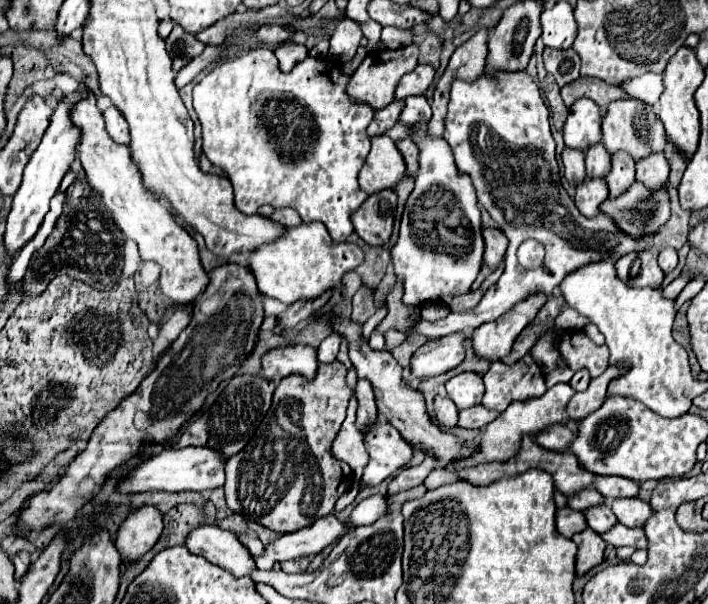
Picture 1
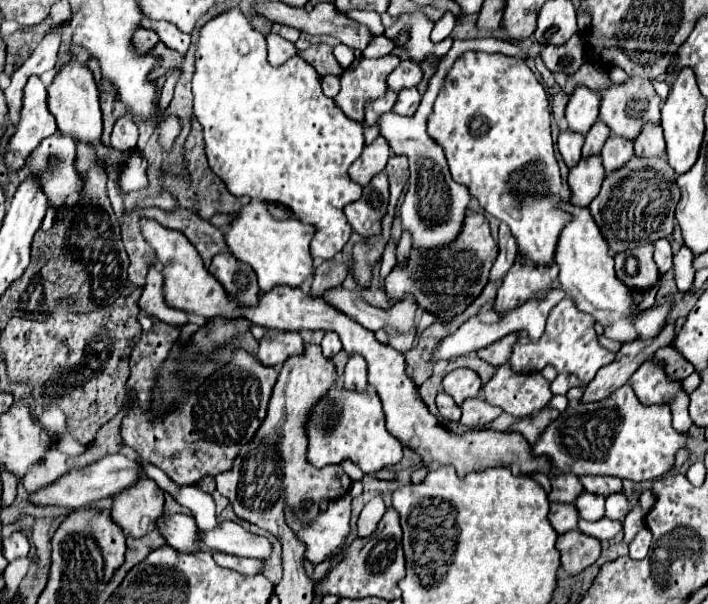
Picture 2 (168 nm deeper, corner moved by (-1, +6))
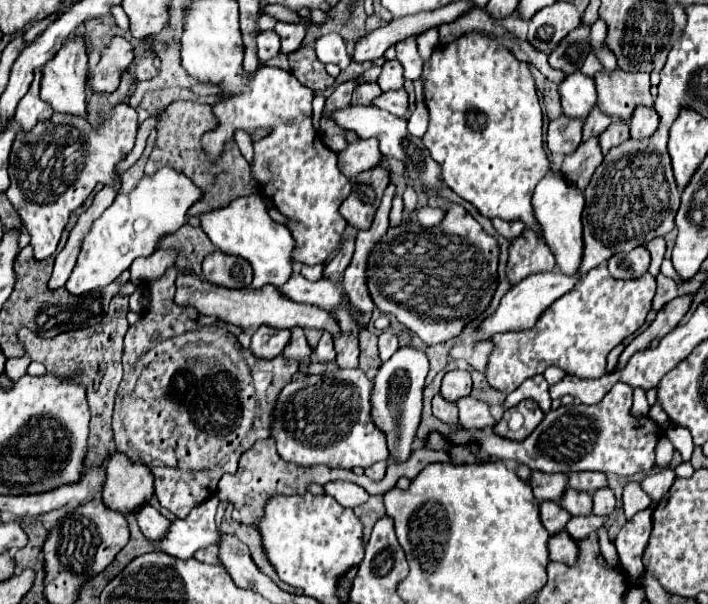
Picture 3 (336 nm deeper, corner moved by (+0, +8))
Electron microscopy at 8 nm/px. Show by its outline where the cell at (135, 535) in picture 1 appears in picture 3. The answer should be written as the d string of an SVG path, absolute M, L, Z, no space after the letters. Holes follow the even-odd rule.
M116 451L108 457L106 483L102 501L106 507L122 515L136 513L154 495L154 479L150 469L142 463L132 463L124 453Z

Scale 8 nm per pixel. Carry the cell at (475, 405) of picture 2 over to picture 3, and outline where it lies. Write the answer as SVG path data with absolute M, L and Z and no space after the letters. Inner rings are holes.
M462 397L456 401L458 409L460 409L460 425L464 429L484 429L484 427L492 427L496 421L490 415L490 407L474 397Z

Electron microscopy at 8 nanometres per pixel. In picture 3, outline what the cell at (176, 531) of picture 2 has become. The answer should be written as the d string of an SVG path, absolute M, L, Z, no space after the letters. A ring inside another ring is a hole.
M144 505L138 513L136 513L138 525L142 529L142 533L150 539L150 541L158 541L162 539L162 535L166 535L166 531L170 529L170 519L166 519L160 511L156 511L150 505Z

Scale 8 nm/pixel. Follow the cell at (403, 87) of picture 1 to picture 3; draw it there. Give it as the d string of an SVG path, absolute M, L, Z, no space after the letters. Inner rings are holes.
M386 61L384 67L382 67L382 73L378 77L378 85L382 87L382 91L402 89L404 87L402 63L398 63L398 61Z

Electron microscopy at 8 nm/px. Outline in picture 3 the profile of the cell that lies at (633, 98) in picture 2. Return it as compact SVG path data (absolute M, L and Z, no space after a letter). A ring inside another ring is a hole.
M616 69L612 73L602 71L594 77L594 81L598 91L598 109L614 119L630 121L638 105L654 105L648 73L624 73L622 69Z

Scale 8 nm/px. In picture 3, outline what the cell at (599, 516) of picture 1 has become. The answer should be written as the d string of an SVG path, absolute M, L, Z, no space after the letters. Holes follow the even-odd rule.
M566 489L560 505L572 513L572 515L590 515L590 507L592 507L592 499L590 493L584 491L574 491L574 489Z

